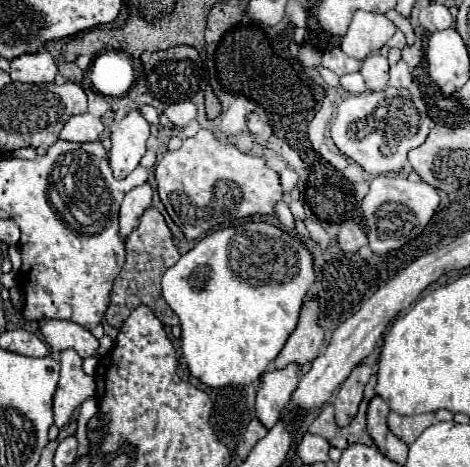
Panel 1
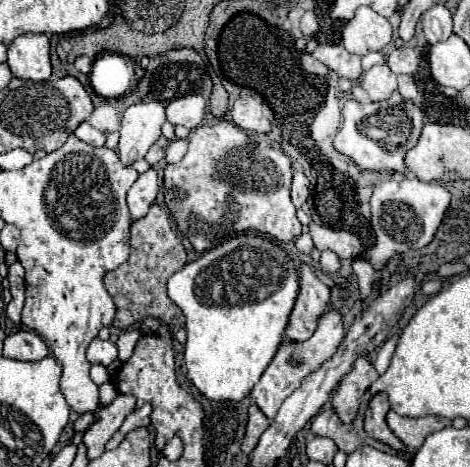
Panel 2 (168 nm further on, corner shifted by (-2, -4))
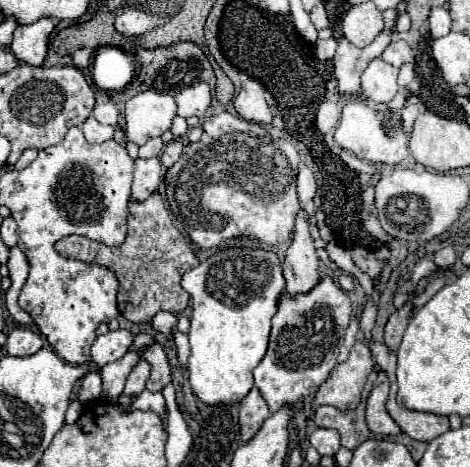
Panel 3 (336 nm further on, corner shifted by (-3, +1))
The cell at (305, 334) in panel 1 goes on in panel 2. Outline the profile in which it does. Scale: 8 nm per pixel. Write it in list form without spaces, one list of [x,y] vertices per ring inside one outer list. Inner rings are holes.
[[[305,262],[299,264],[299,294],[289,316],[285,338],[307,340],[317,328],[319,316],[329,306],[329,288],[315,276],[313,268]]]

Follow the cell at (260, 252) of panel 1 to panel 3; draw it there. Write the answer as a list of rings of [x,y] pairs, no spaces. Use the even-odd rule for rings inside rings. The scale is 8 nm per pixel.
[[[254,247],[222,249],[186,271],[180,285],[192,299],[188,381],[194,395],[208,405],[242,401],[254,387],[252,371],[266,355],[270,321],[286,291],[278,255]]]

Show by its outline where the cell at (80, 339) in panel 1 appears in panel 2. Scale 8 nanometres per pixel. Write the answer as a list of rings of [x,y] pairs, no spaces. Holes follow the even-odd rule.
[[[95,338],[87,348],[87,360],[91,364],[103,364],[109,366],[113,360],[117,360],[117,344],[111,340],[99,340]]]

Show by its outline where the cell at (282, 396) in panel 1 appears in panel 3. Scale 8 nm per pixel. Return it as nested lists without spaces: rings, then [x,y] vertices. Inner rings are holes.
[[[322,277],[308,295],[290,297],[284,293],[280,297],[278,313],[272,319],[268,351],[254,369],[254,383],[272,413],[282,405],[300,403],[308,395],[314,395],[328,379],[330,371],[336,367],[338,349],[344,343],[344,331],[350,317],[350,299],[332,277]]]

